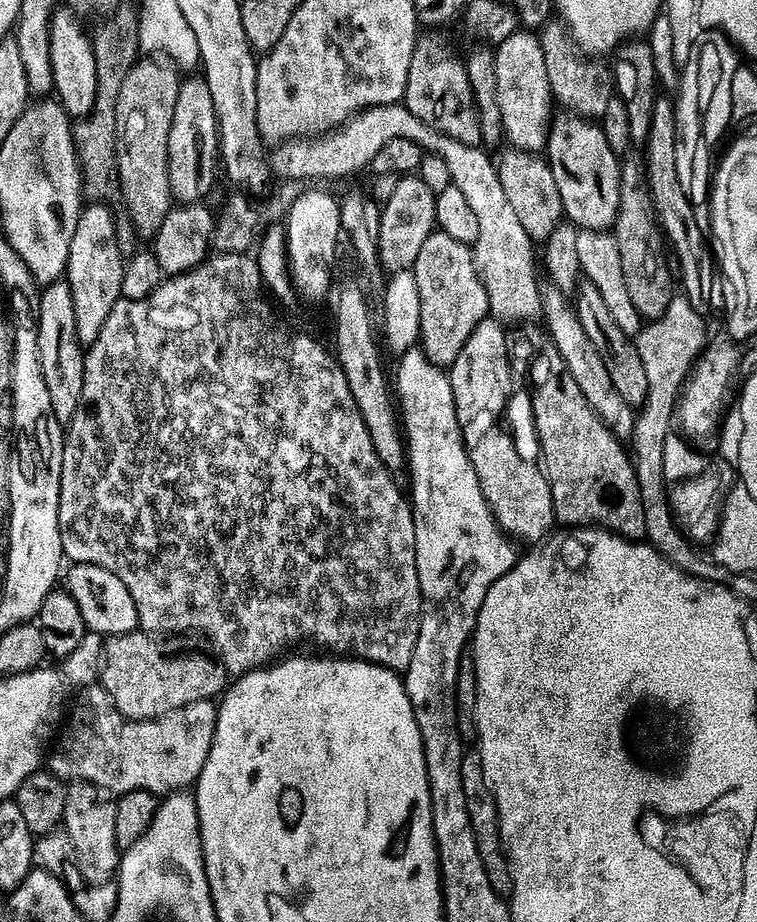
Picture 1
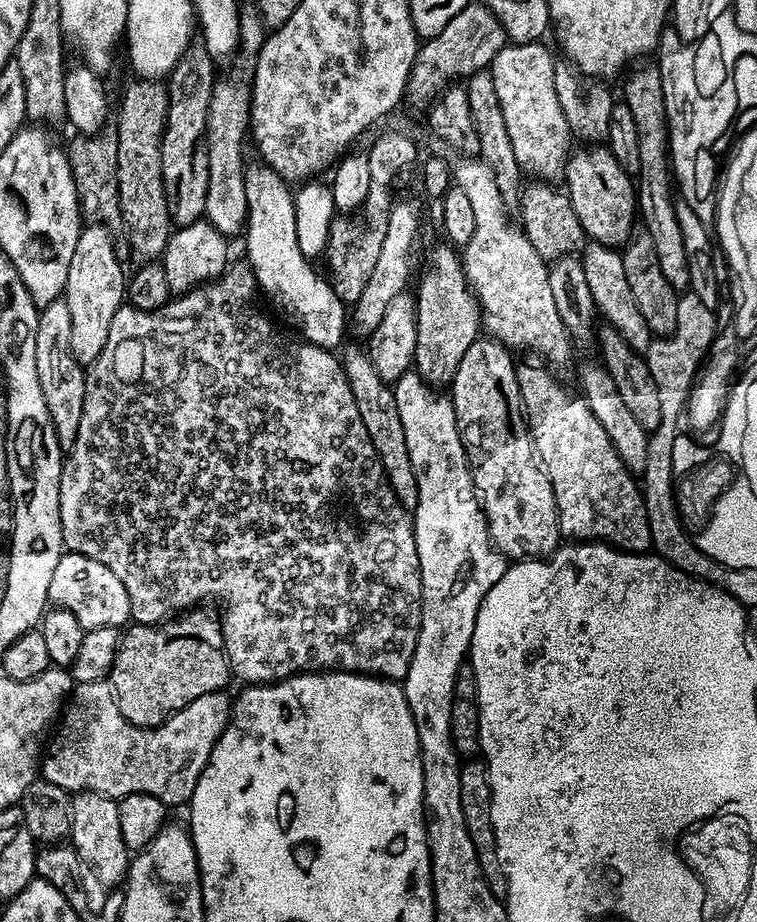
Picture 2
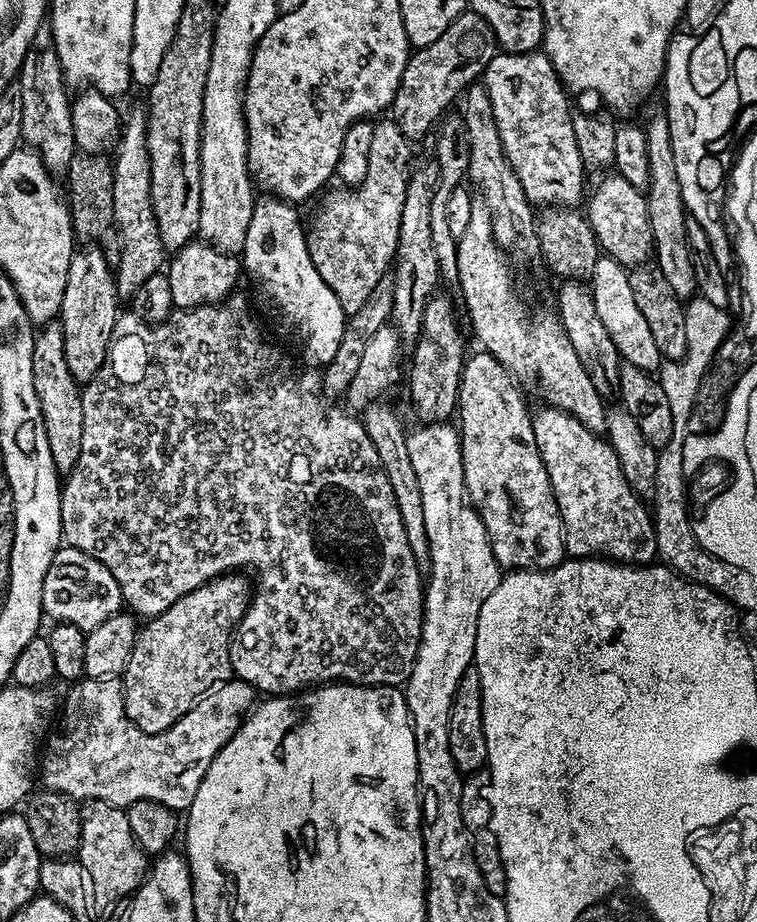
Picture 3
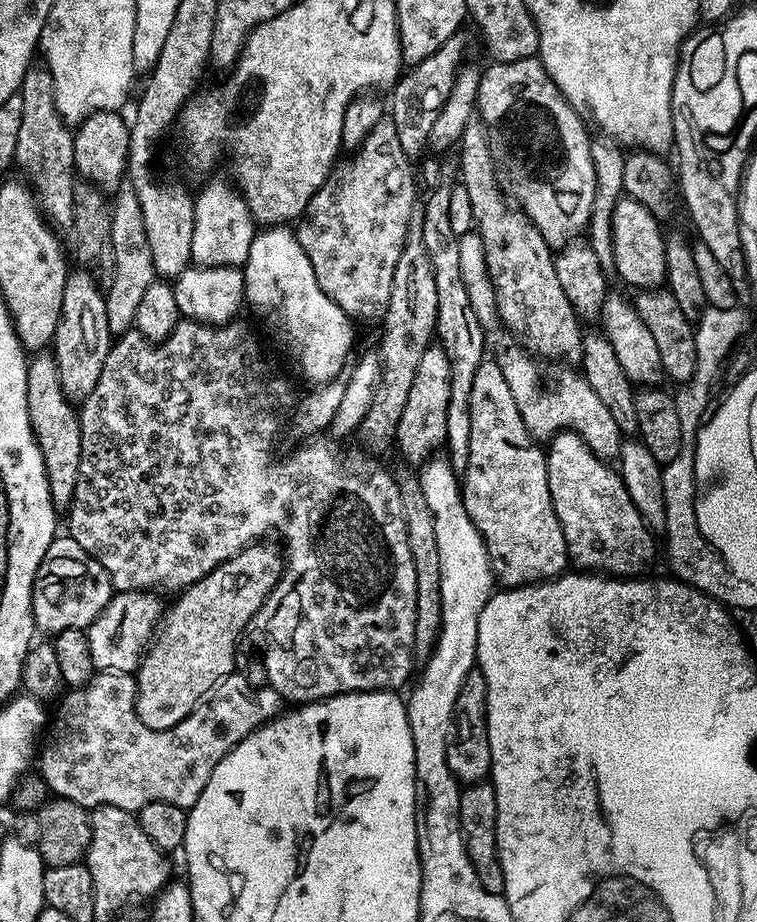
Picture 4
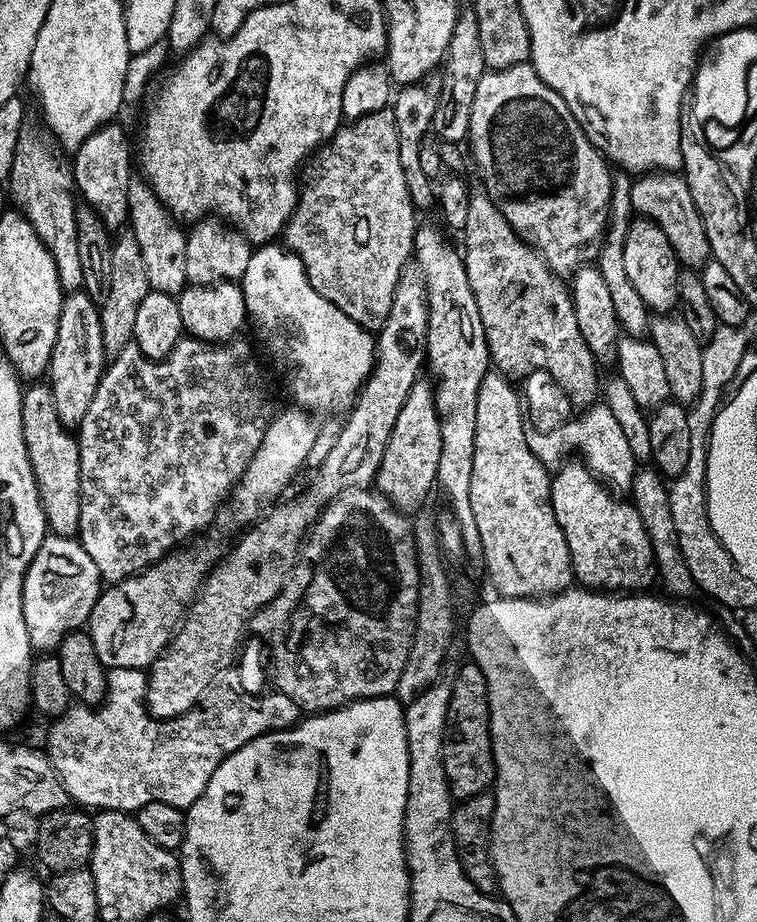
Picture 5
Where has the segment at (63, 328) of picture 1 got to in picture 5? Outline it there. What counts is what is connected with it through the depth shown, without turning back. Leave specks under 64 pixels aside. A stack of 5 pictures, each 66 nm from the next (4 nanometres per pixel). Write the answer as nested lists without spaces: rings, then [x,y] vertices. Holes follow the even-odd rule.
[[[32,382],[23,389],[22,438],[34,470],[46,528],[53,536],[75,537],[80,531],[80,442],[58,418],[54,394],[44,382]]]

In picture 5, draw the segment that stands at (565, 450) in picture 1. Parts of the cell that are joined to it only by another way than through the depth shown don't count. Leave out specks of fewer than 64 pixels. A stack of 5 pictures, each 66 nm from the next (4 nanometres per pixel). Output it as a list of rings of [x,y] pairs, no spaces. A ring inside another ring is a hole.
[[[565,463],[551,477],[552,481],[552,505],[554,506],[554,518],[558,518],[558,526],[562,526],[562,534],[566,538],[566,546],[570,550],[572,559],[573,577],[583,587],[593,590],[607,590],[613,594],[636,594],[648,588],[657,579],[656,562],[652,559],[652,547],[647,530],[642,524],[642,518],[634,504],[627,499],[615,500],[609,489],[592,471],[583,463]]]

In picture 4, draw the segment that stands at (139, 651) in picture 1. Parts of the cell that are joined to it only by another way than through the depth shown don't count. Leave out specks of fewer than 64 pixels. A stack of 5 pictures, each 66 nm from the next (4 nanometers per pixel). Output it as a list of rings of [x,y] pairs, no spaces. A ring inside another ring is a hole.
[[[257,542],[243,548],[238,554],[221,559],[217,568],[212,568],[201,580],[196,580],[172,605],[167,605],[158,631],[148,651],[140,657],[140,667],[136,669],[136,713],[150,730],[161,732],[173,728],[193,710],[236,668],[236,643],[248,623],[260,615],[268,595],[280,583],[286,567],[286,556],[269,542]]]

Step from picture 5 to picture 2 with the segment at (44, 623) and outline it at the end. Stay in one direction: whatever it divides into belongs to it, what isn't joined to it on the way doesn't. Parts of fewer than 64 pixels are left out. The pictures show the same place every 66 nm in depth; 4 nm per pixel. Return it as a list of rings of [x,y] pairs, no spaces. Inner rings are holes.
[[[65,551],[58,566],[54,566],[54,578],[50,578],[48,599],[55,607],[70,610],[70,614],[78,618],[85,630],[102,627],[120,630],[132,620],[126,586],[118,582],[114,570],[102,566],[102,562],[94,562],[94,558],[86,558],[77,552]]]

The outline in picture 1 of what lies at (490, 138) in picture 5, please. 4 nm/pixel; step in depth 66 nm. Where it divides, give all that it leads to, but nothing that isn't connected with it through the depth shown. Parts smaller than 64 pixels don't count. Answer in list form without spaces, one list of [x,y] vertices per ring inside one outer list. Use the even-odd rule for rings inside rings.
[[[518,30],[495,45],[498,70],[498,110],[502,110],[504,136],[513,149],[543,153],[548,143],[548,129],[554,119],[554,101],[546,78],[540,37],[532,30]]]

